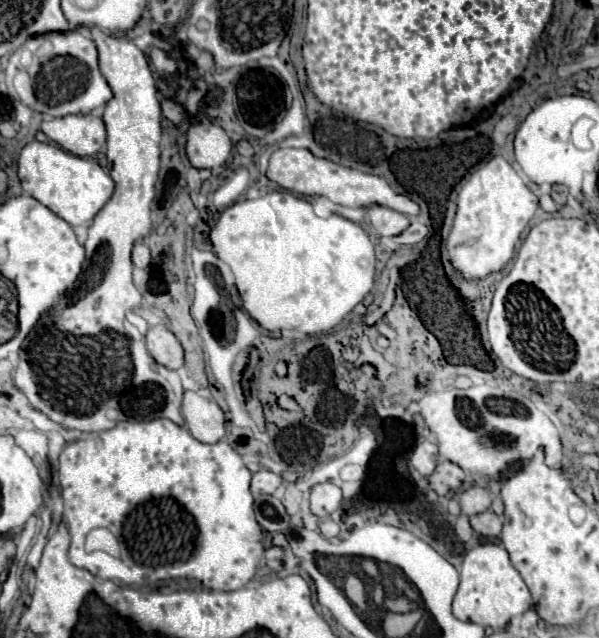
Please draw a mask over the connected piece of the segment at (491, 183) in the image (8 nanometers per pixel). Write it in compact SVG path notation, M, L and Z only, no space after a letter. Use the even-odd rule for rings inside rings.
M502 155L484 161L458 195L458 211L448 237L448 255L458 275L480 279L492 271L500 271L510 259L518 257L521 234L536 209L538 197Z

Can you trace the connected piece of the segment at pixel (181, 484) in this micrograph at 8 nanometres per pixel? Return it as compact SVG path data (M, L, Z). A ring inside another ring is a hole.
M158 417L158 419L146 419L146 421L134 421L134 419L124 419L120 425L116 425L110 431L102 431L96 437L80 439L70 445L60 455L60 485L62 485L62 499L64 499L64 519L68 523L68 531L72 535L72 545L70 545L70 559L74 561L76 567L84 567L90 573L102 573L100 579L122 579L126 585L146 585L158 579L172 579L172 577L188 577L188 579L198 579L202 581L208 589L214 591L234 591L244 587L256 573L262 557L264 557L264 529L260 529L256 517L254 517L254 497L250 493L250 479L252 473L246 469L242 457L226 443L218 441L214 445L200 443L190 435L186 427L178 427L176 423ZM94 527L106 527L110 529L116 539L122 543L122 557L114 559L106 553L86 553L84 551L84 541L90 529Z

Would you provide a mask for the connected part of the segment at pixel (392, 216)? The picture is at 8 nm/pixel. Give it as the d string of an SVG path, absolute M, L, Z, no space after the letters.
M368 207L368 217L372 223L372 229L378 237L396 237L400 235L404 229L410 227L410 221L406 215L388 209L388 207Z

